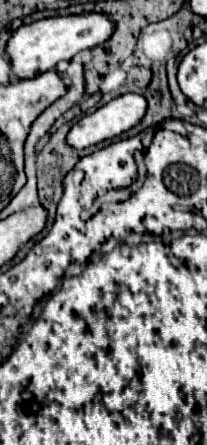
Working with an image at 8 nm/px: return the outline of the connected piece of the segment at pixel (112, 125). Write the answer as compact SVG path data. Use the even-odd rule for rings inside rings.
M126 93L112 99L90 115L84 115L66 135L72 149L86 149L132 129L146 113L146 99L136 93Z

